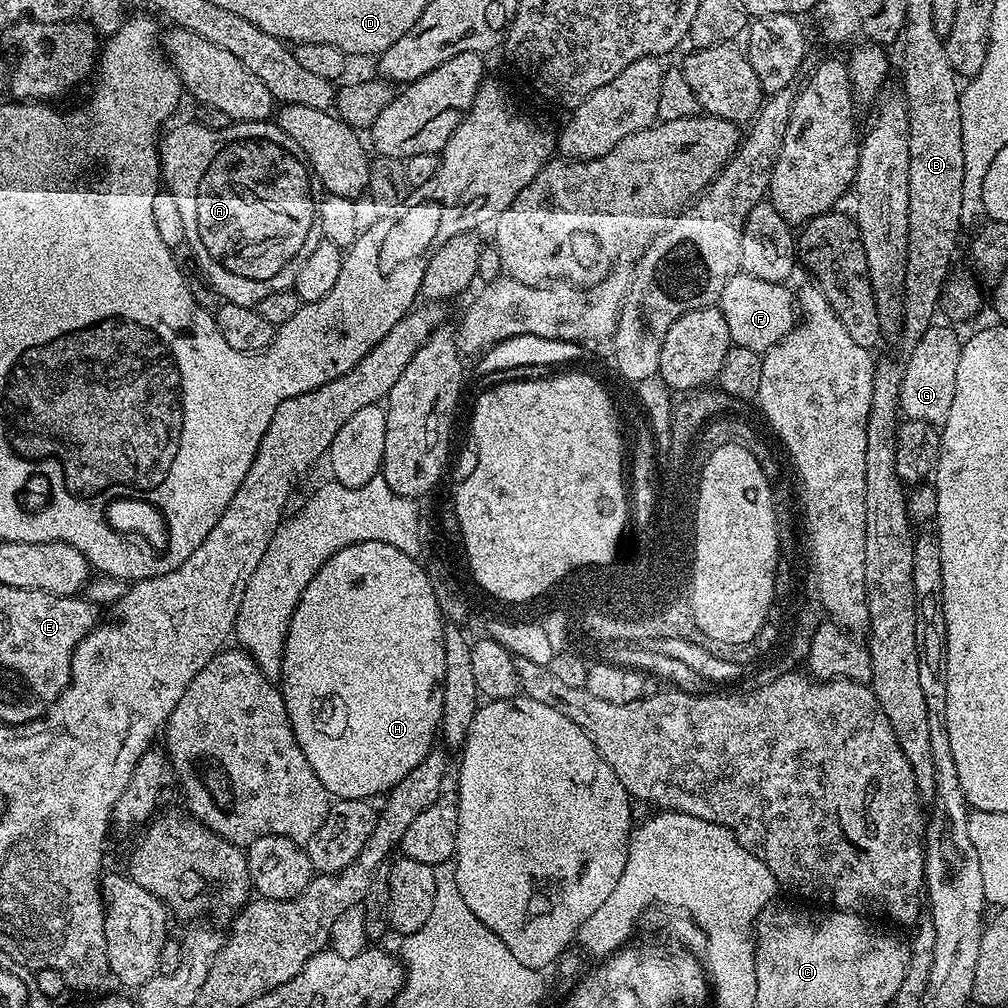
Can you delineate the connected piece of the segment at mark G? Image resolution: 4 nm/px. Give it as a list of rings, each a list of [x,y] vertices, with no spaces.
[[[940,322],[933,323],[932,327],[918,338],[918,342],[911,345],[912,353],[908,361],[903,361],[902,386],[900,387],[900,412],[907,419],[926,422],[927,424],[943,425],[944,419],[950,414],[950,402],[954,402],[954,382],[958,378],[958,358],[960,357],[961,337],[956,337],[955,327],[943,328]]]

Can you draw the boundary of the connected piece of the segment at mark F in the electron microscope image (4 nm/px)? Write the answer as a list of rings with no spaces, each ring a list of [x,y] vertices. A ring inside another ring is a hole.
[[[738,274],[730,278],[730,282],[726,282],[718,307],[724,313],[726,326],[730,326],[730,338],[735,347],[763,354],[773,348],[795,326],[798,308],[793,293],[791,296],[784,290],[784,284],[762,282],[758,278],[743,274]]]

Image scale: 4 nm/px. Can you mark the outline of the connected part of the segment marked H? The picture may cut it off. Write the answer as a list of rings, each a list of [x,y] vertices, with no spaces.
[[[377,540],[358,542],[354,546],[346,546],[338,550],[338,554],[334,554],[334,558],[327,560],[322,570],[318,570],[318,574],[314,574],[310,586],[306,586],[290,622],[280,680],[284,705],[294,734],[298,738],[298,746],[302,746],[302,754],[306,754],[306,762],[314,766],[314,774],[318,774],[322,786],[326,786],[326,790],[333,797],[341,800],[368,800],[373,798],[372,796],[379,797],[381,794],[387,794],[399,780],[406,778],[406,774],[410,774],[410,770],[414,770],[414,766],[418,766],[418,762],[422,762],[422,758],[426,758],[426,754],[434,746],[432,735],[435,737],[440,727],[438,689],[444,678],[446,662],[445,627],[446,621],[440,614],[438,602],[435,601],[434,590],[431,589],[425,565],[417,557],[402,554],[402,550],[394,550],[394,546],[386,542]]]

